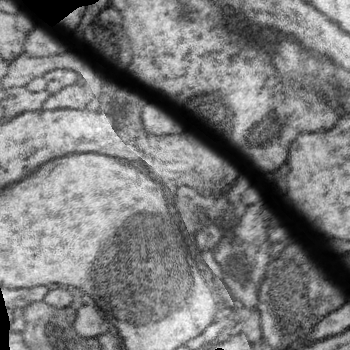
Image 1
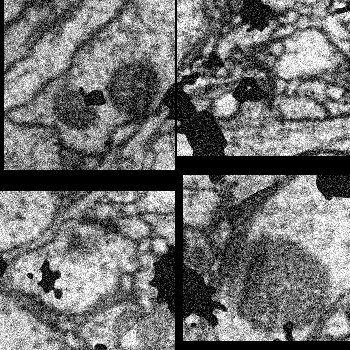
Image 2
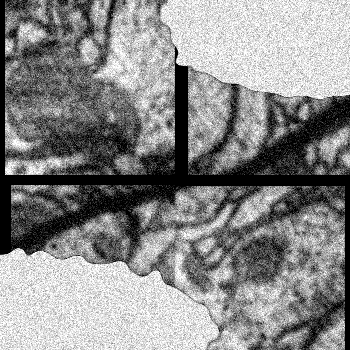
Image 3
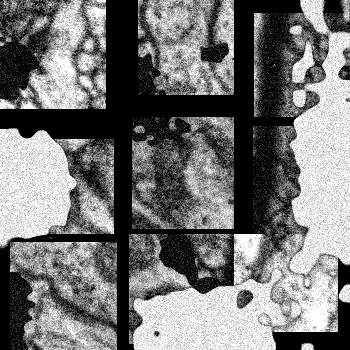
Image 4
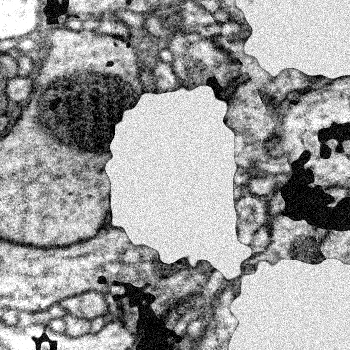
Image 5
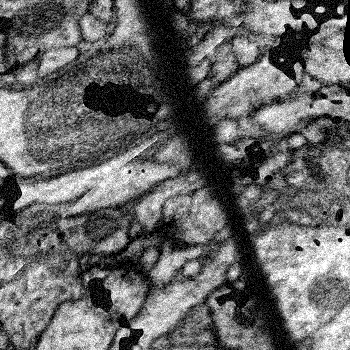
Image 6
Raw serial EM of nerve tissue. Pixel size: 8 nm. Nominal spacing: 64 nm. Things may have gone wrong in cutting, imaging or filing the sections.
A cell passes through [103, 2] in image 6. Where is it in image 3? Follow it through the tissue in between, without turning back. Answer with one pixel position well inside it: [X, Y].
[97, 12]

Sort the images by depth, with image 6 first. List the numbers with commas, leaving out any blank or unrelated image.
6, 3, 1, 2, 5, 4

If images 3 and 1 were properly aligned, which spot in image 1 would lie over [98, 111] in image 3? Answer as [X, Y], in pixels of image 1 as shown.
[154, 219]

